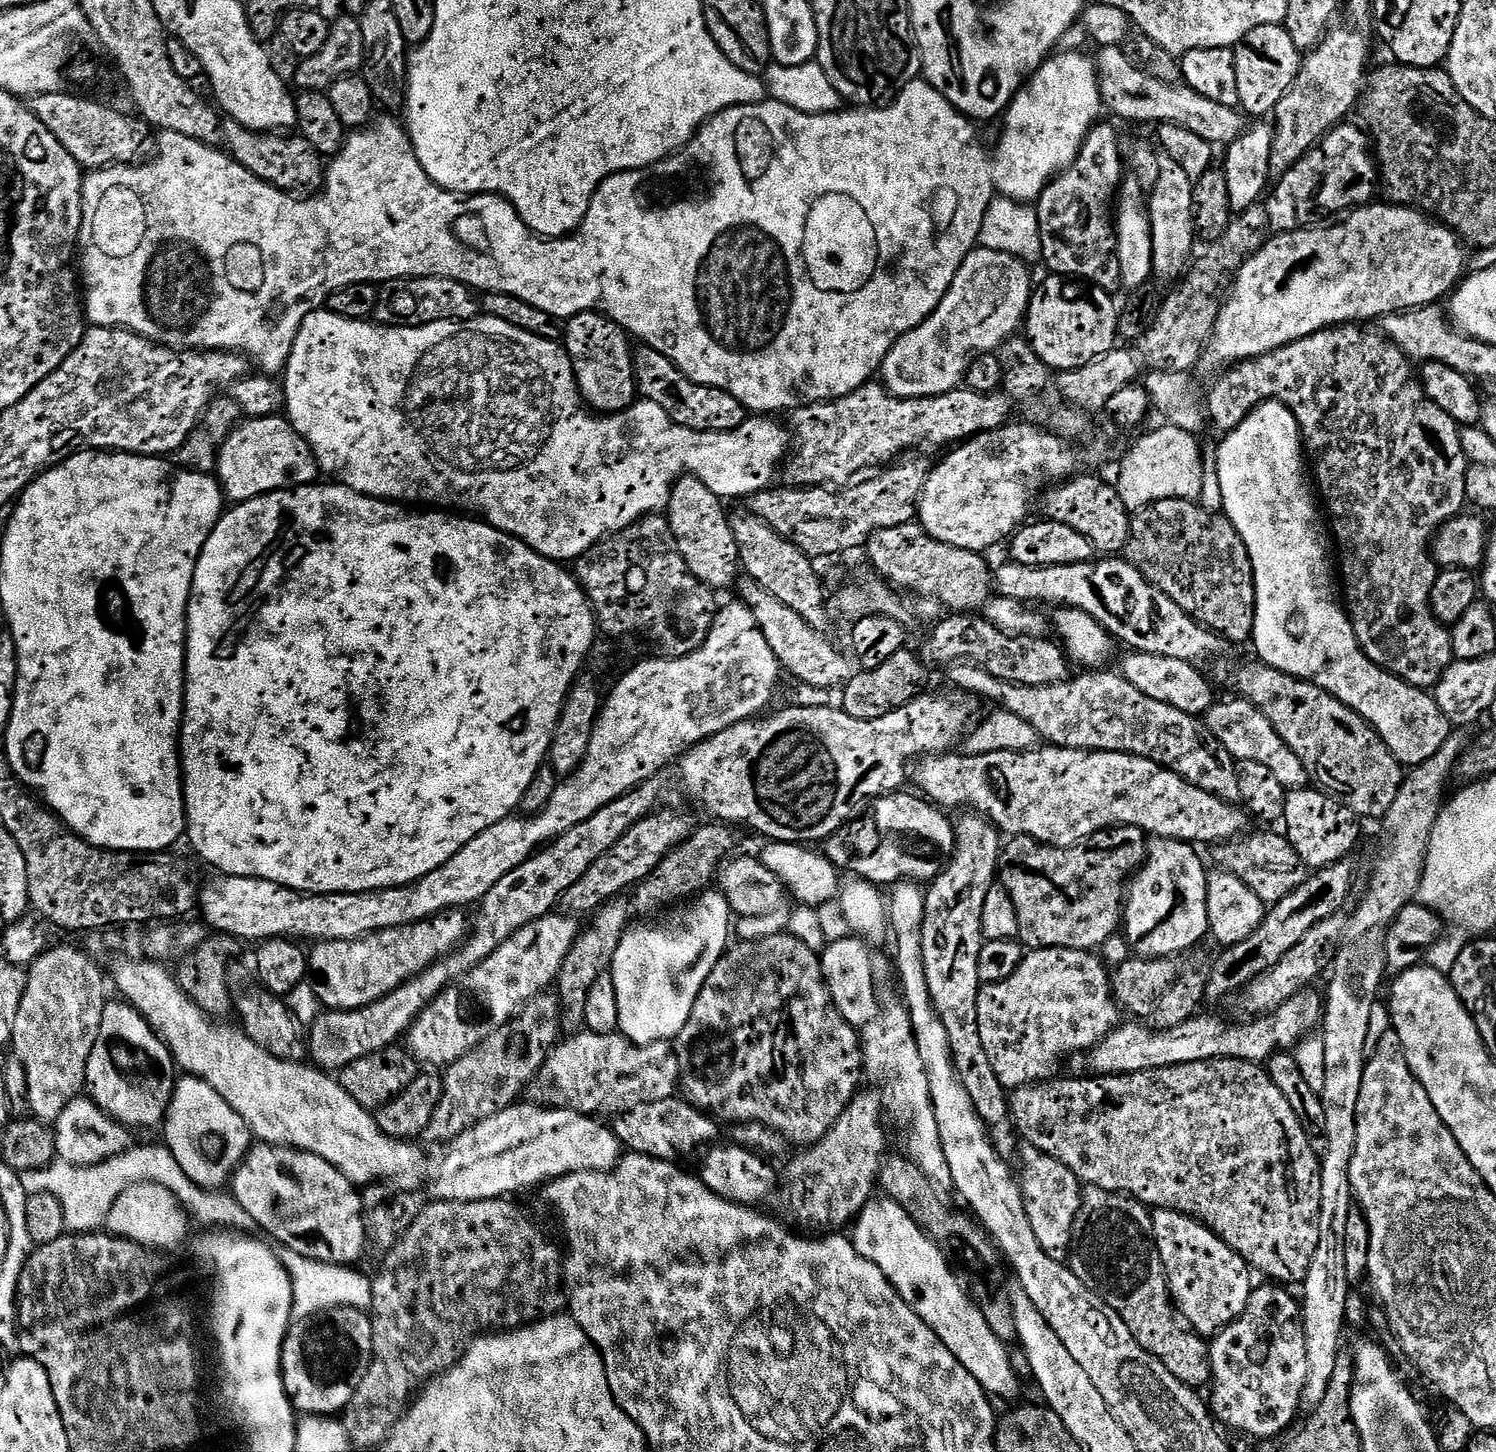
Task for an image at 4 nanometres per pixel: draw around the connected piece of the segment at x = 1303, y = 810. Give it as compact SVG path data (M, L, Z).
M1319 787L1293 788L1288 792L1282 828L1285 828L1283 831L1290 846L1294 846L1298 858L1302 858L1309 869L1325 868L1339 860L1349 859L1360 840L1359 823L1361 821L1355 812Z

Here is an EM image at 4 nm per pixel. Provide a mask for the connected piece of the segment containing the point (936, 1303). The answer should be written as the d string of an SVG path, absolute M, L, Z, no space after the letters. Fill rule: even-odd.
M887 1198L869 1200L851 1225L850 1239L866 1262L874 1262L874 1266L886 1274L894 1290L898 1290L900 1297L916 1311L918 1318L934 1330L946 1350L950 1350L950 1354L954 1354L954 1358L958 1358L958 1362L974 1374L989 1397L1001 1396L1004 1400L1012 1400L1019 1394L1020 1380L1016 1377L1016 1368L1008 1353L1009 1345L999 1340L990 1326L986 1326L986 1318L982 1318L982 1310L972 1299L969 1289L956 1281L957 1273L948 1257L921 1230L918 1222L914 1222L914 1218L898 1206L898 1202Z

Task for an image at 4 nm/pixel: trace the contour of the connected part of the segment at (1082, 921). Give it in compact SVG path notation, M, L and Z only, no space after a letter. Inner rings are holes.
M1125 824L1104 828L1069 848L1056 848L1052 844L1031 840L1029 836L1011 837L1000 853L998 880L1008 891L1014 908L1018 910L1019 939L1033 949L1099 949L1106 938L1117 935L1124 915L1126 885L1147 858L1146 833L1141 828L1131 828Z

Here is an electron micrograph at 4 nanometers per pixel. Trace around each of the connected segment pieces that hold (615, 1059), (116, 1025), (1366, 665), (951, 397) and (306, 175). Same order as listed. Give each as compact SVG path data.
M587 1030L567 1039L548 1053L540 1070L538 1083L544 1099L541 1101L555 1102L585 1114L619 1114L646 1102L671 1100L681 1087L680 1063L671 1043L631 1044L619 1034L607 1036Z
M127 1002L120 1004L105 1003L102 1010L102 1026L98 1026L98 1038L94 1050L88 1059L87 1091L90 1098L107 1116L112 1116L129 1130L152 1128L163 1125L168 1107L172 1101L172 1092L176 1089L178 1069L172 1059L172 1052L156 1031L146 1022L146 1018L137 1008Z
M1267 400L1221 440L1224 441L1220 449L1215 449L1214 455L1224 499L1222 512L1238 530L1252 563L1256 613L1251 643L1256 644L1256 652L1260 655L1257 657L1271 668L1285 672L1288 676L1297 676L1300 680L1309 680L1341 700L1380 735L1382 742L1386 742L1401 765L1415 766L1426 762L1426 758L1434 758L1434 754L1438 754L1438 750L1449 743L1451 736L1448 735L1454 732L1453 725L1449 724L1446 714L1442 714L1435 695L1382 671L1361 650L1352 622L1338 599L1334 556L1328 553L1330 532L1306 471L1306 449L1294 414L1277 400Z
M869 382L837 400L806 404L791 413L796 449L788 460L787 483L806 488L844 486L869 470L893 463L901 454L916 450L927 440L956 446L981 432L1003 428L1009 423L1011 412L1014 405L1000 390L973 392L961 386L930 398L900 400L890 395L883 383Z
M225 119L222 124L222 140L226 145L227 151L233 160L238 161L242 166L246 166L246 170L250 170L250 174L254 174L262 182L273 184L275 188L283 188L284 191L295 193L296 188L312 188L308 190L316 190L323 185L324 173L326 171L325 157L320 155L318 150L314 150L314 146L310 146L310 142L306 142L306 138L299 134L287 140L287 135L280 132L255 132L246 126L242 126L236 120Z

